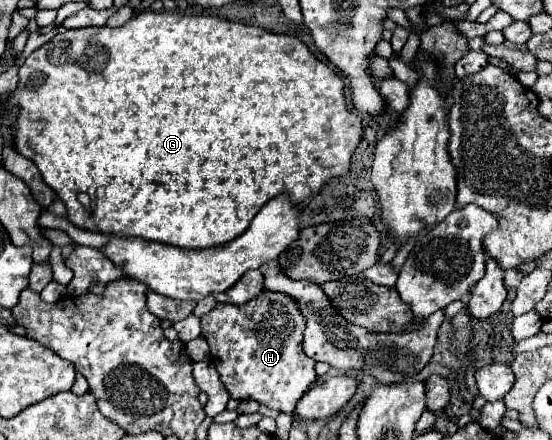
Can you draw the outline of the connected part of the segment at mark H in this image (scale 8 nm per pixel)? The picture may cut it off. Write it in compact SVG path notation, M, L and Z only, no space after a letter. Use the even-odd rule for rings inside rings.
M263 290L263 300L259 296L243 306L217 304L209 314L201 316L201 336L209 344L211 362L219 372L219 378L229 392L229 398L235 400L251 398L257 400L259 404L265 404L279 412L287 412L295 418L295 406L299 398L317 382L315 360L307 358L301 350L303 316L299 314L295 302L291 302L291 298L287 298L285 294Z

